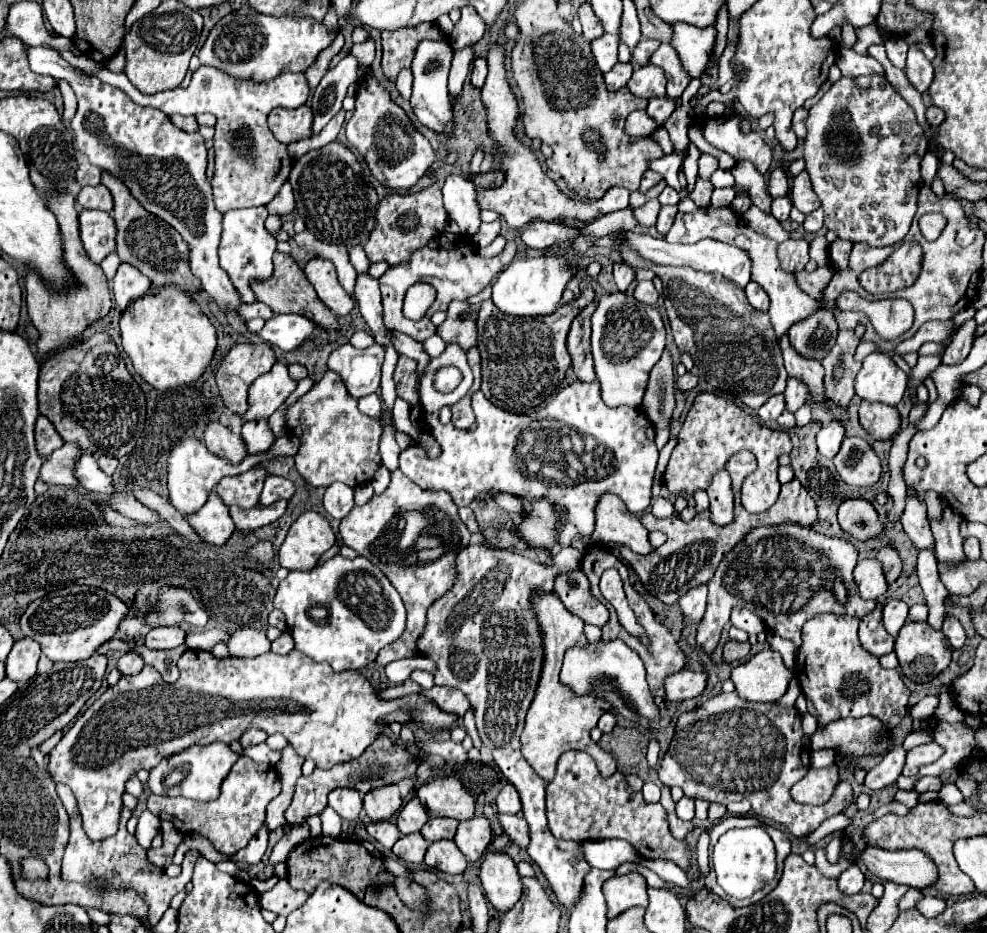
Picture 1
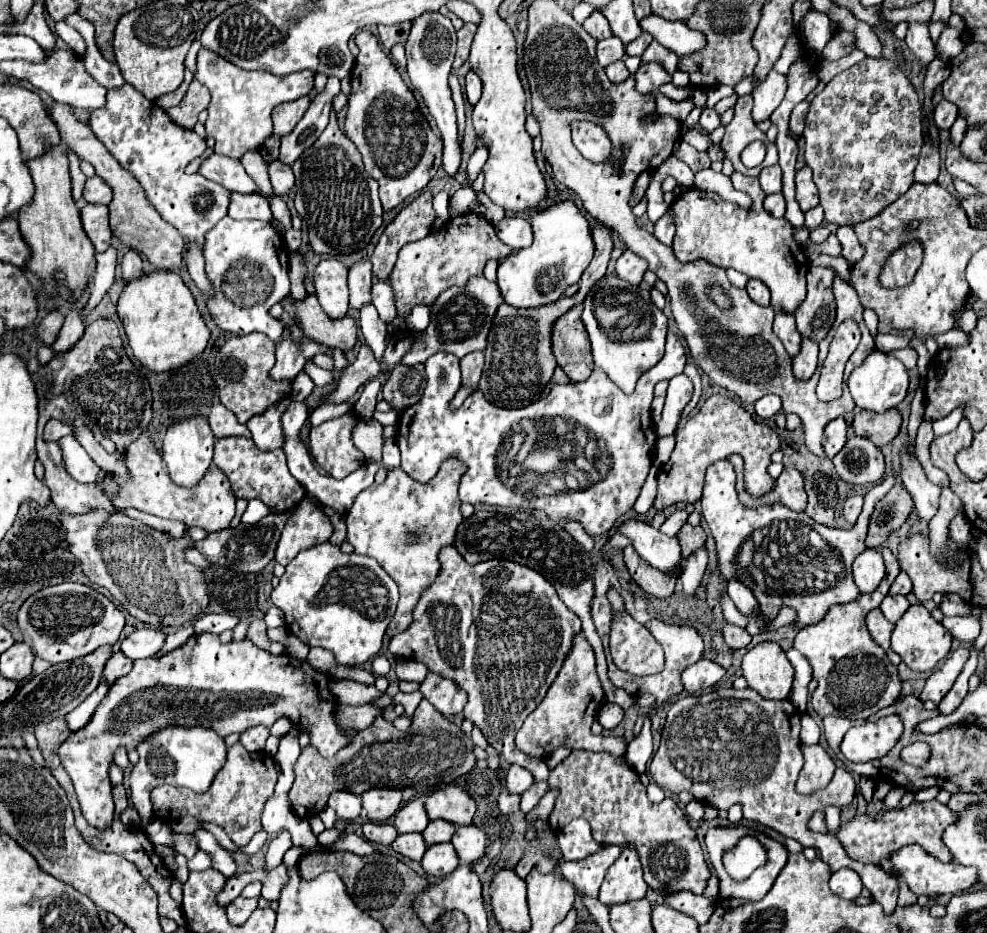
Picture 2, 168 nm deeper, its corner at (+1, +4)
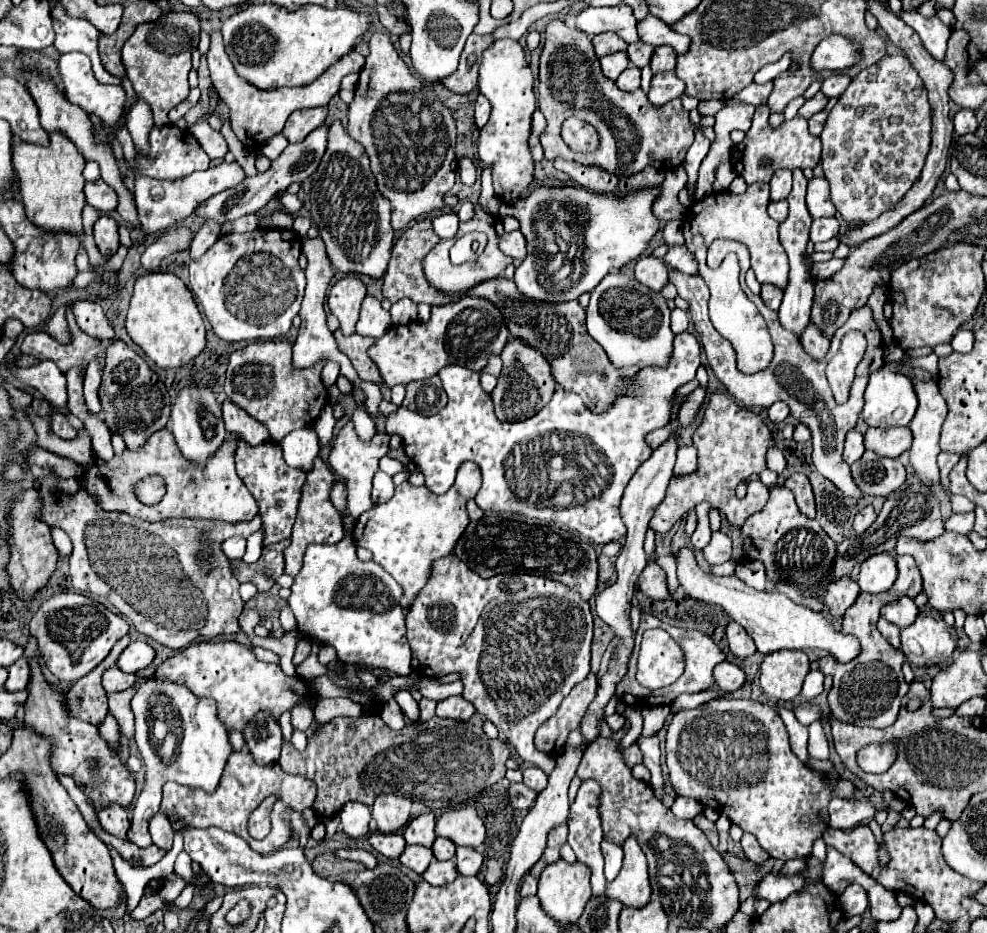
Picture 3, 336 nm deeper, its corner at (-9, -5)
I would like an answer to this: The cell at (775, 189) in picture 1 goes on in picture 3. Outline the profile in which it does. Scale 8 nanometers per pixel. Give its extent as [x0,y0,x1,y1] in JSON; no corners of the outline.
[770,169,792,201]

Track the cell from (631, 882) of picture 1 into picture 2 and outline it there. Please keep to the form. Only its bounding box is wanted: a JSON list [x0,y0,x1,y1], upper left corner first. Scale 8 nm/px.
[600,848,648,906]

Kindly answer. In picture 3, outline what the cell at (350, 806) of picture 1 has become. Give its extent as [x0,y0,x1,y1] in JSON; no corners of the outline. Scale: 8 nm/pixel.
[340,803,370,837]

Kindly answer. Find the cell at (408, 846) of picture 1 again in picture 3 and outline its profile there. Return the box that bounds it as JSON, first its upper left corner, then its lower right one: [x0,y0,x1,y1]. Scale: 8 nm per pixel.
[400,845,434,875]

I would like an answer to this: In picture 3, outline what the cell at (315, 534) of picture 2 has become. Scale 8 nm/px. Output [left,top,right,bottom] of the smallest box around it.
[284,455,344,577]

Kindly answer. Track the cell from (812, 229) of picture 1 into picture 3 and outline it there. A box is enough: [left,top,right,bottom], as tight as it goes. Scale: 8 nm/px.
[810,217,838,243]

